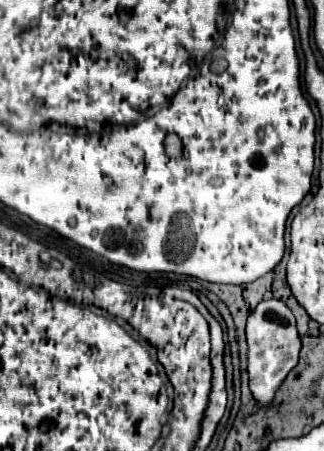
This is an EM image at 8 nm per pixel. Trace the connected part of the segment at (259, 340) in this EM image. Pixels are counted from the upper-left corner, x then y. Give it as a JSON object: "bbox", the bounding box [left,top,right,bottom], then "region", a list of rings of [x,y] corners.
{"bbox":[246,300,300,406],"region":[[[264,300],[260,302],[248,318],[246,326],[248,338],[248,376],[250,376],[250,390],[260,406],[268,406],[274,398],[274,392],[288,376],[288,372],[298,364],[300,352],[300,338],[296,330],[296,320],[290,308],[280,300]]]}

